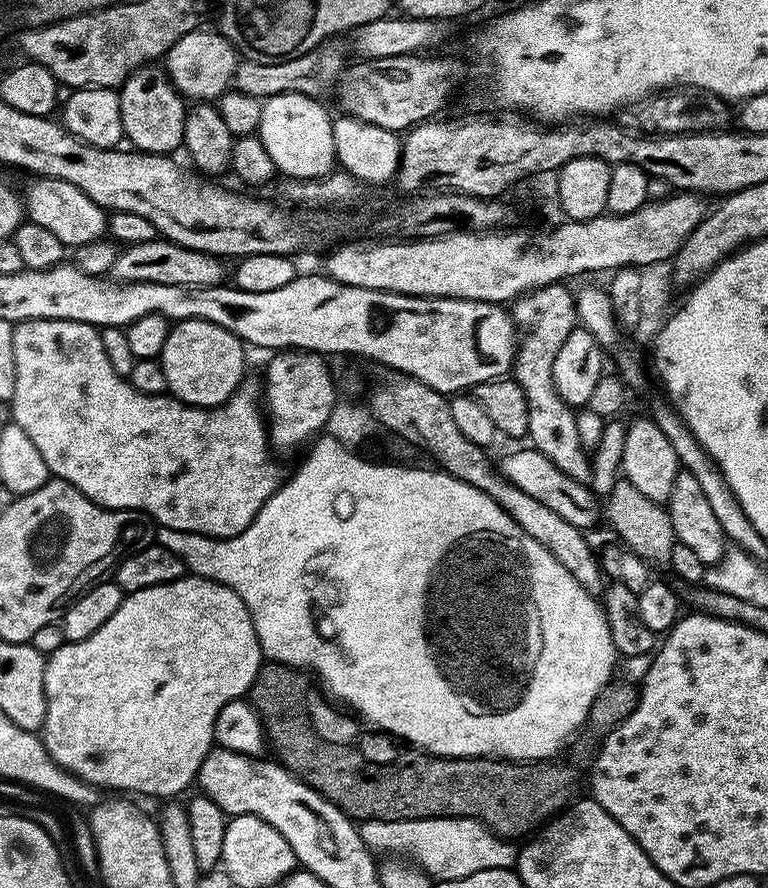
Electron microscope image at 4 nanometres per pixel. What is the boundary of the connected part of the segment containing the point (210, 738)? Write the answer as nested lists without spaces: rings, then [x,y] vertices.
[[[185,574],[174,582],[162,582],[158,586],[146,586],[146,590],[138,590],[125,595],[124,601],[118,606],[118,610],[114,610],[114,614],[110,614],[110,618],[106,621],[106,626],[102,626],[94,634],[90,634],[90,638],[85,640],[74,640],[66,642],[58,650],[47,653],[44,661],[44,689],[46,690],[46,718],[44,719],[44,727],[42,729],[42,739],[46,750],[50,754],[50,758],[54,758],[54,762],[59,768],[64,768],[70,774],[74,774],[79,780],[86,784],[95,784],[97,789],[117,788],[117,793],[132,794],[128,792],[141,792],[144,796],[168,796],[164,798],[176,798],[179,792],[184,792],[188,787],[193,787],[194,781],[199,777],[200,767],[209,752],[214,747],[214,722],[218,718],[218,710],[222,710],[222,706],[226,706],[226,702],[238,700],[247,697],[252,691],[252,683],[254,678],[259,674],[262,667],[262,653],[260,651],[260,643],[258,642],[258,634],[254,630],[254,622],[250,618],[250,610],[246,610],[246,602],[242,602],[242,598],[238,598],[238,594],[234,594],[234,590],[230,590],[224,584],[219,584],[213,580],[207,580],[205,576],[199,574]]]

